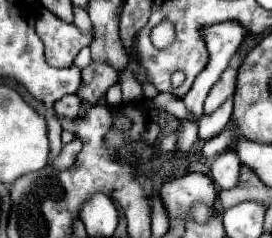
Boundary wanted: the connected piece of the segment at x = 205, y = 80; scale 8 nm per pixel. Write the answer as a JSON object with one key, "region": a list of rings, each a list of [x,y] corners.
{"region":[[[234,20],[208,26],[208,28],[204,28],[204,32],[206,32],[204,40],[206,40],[206,46],[210,52],[210,62],[208,62],[206,70],[202,70],[200,76],[194,80],[192,90],[184,96],[184,104],[186,104],[188,112],[194,116],[192,118],[194,124],[204,114],[202,104],[204,104],[210,88],[216,84],[220,74],[228,66],[228,60],[232,58],[232,54],[238,50],[238,46],[246,38],[246,30],[242,28],[240,22],[234,22]]]}

